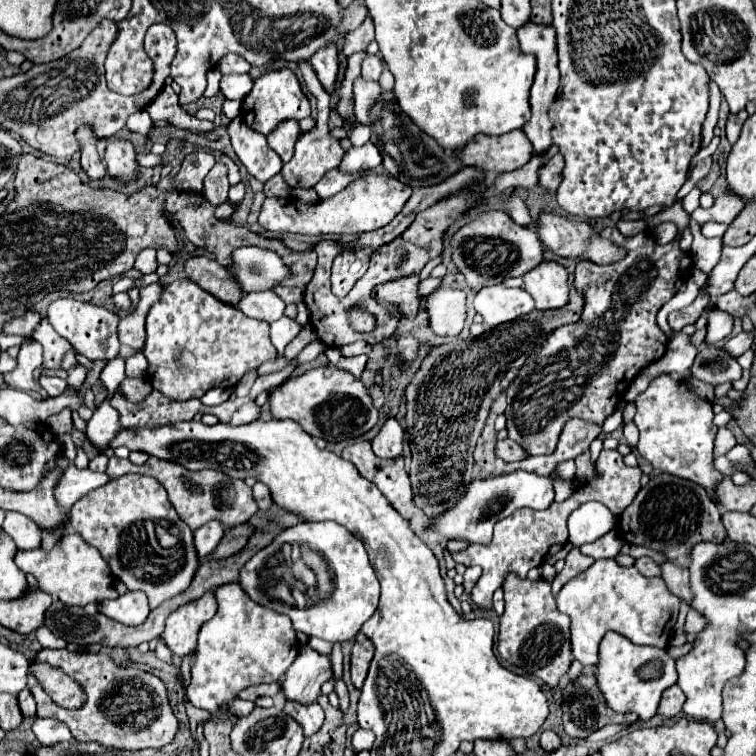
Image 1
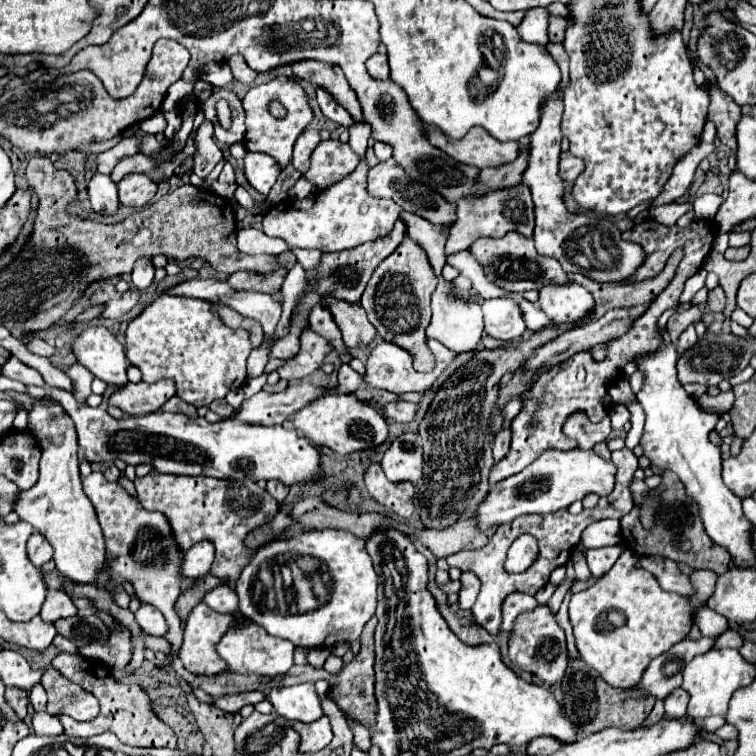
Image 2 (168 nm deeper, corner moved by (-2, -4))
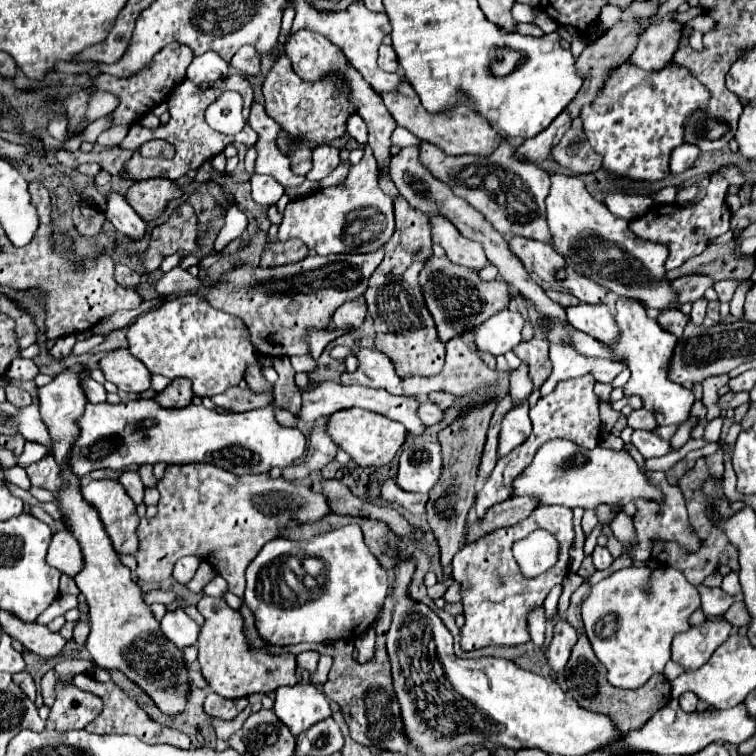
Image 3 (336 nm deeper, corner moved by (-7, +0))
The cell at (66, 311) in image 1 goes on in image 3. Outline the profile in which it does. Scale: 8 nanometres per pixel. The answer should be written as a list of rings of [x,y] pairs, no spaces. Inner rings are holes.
[[[128,349],[108,351],[98,367],[106,381],[112,381],[120,391],[138,395],[150,387],[150,371]]]

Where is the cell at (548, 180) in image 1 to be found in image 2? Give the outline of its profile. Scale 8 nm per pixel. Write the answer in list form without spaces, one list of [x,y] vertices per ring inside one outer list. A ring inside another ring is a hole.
[[[567,151],[567,153],[561,153],[561,161],[559,161],[559,177],[561,177],[563,181],[573,183],[573,181],[579,177],[579,173],[581,173],[583,169],[585,169],[583,159],[571,155],[569,151]]]

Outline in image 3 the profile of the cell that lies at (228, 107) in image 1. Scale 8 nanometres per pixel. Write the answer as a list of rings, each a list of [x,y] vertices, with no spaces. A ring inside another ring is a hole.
[[[230,75],[230,77],[224,77],[224,79],[218,79],[214,83],[208,83],[208,85],[188,85],[188,79],[184,79],[180,85],[174,87],[172,95],[168,95],[168,111],[170,111],[170,121],[166,125],[160,125],[156,129],[146,129],[142,125],[132,125],[128,135],[124,137],[124,141],[120,143],[120,147],[124,149],[132,149],[132,159],[126,163],[124,171],[120,173],[122,177],[128,177],[128,179],[134,179],[134,181],[140,181],[140,179],[148,179],[148,177],[166,177],[170,181],[182,177],[188,169],[198,169],[204,161],[212,159],[214,155],[222,153],[226,145],[230,143],[244,143],[248,147],[252,147],[256,143],[256,131],[252,131],[250,125],[246,125],[238,135],[234,137],[228,137],[228,135],[222,135],[218,131],[214,131],[206,119],[204,119],[204,111],[206,107],[216,101],[218,95],[222,95],[224,91],[236,91],[242,95],[244,99],[244,117],[248,117],[248,109],[250,109],[250,103],[252,103],[252,87],[248,83],[248,79],[244,75]],[[152,139],[166,139],[170,141],[174,147],[176,147],[176,155],[172,159],[164,159],[164,157],[156,157],[156,159],[144,159],[140,155],[140,145],[144,145],[146,141],[152,141]]]

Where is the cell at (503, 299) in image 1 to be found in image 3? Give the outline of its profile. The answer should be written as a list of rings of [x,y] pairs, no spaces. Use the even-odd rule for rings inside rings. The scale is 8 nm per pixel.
[[[502,309],[478,327],[476,347],[492,355],[502,355],[522,341],[522,327],[524,317],[516,309]]]

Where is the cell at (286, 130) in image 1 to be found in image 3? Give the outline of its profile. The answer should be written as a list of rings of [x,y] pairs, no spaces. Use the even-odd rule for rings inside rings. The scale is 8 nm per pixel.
[[[318,145],[312,149],[312,169],[308,171],[306,179],[308,181],[320,181],[324,179],[324,175],[328,175],[328,171],[332,171],[332,167],[336,167],[336,163],[340,163],[340,155],[338,149],[332,145]]]

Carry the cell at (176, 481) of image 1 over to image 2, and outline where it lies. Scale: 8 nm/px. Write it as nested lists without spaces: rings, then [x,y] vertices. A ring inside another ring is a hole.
[[[151,471],[147,477],[135,479],[135,489],[141,505],[147,511],[159,511],[167,517],[175,543],[181,553],[189,551],[195,543],[211,541],[215,545],[215,561],[211,575],[235,589],[239,573],[251,561],[253,551],[245,547],[245,537],[263,523],[269,523],[279,511],[279,503],[259,487],[255,481],[221,481],[215,477],[185,477],[163,475]]]

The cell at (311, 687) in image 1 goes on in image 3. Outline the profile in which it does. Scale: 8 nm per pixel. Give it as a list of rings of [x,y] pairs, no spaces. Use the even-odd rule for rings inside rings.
[[[312,683],[278,687],[276,701],[274,701],[274,713],[276,717],[280,717],[282,723],[290,727],[292,735],[298,735],[312,723],[322,721],[332,715],[328,699]]]

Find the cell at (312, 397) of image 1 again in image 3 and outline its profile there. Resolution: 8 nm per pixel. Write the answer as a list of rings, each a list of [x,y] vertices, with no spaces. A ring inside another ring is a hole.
[[[352,407],[352,409],[340,409],[340,411],[330,415],[328,423],[326,423],[326,433],[358,465],[382,467],[382,465],[388,465],[394,459],[396,451],[404,443],[406,427],[388,419],[388,417],[384,417],[384,415],[378,415],[378,413],[360,409],[360,407]]]

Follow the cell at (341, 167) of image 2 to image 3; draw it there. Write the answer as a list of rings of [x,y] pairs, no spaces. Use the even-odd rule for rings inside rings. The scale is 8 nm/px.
[[[340,161],[340,165],[338,165],[328,177],[324,177],[324,179],[320,181],[320,187],[334,187],[334,185],[340,185],[340,183],[346,179],[350,167],[352,167],[350,161]]]

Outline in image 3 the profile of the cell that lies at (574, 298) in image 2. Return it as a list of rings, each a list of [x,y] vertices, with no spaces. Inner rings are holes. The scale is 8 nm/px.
[[[578,303],[564,307],[566,319],[580,331],[592,335],[594,339],[600,339],[604,343],[616,341],[616,321],[612,315],[612,309],[606,303]]]

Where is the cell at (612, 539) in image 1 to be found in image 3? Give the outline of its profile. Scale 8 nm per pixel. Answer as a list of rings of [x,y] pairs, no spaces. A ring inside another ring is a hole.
[[[596,545],[594,553],[592,553],[592,561],[594,561],[594,567],[596,567],[596,569],[608,569],[608,567],[612,565],[614,557],[610,555],[610,551],[608,551],[606,547]]]

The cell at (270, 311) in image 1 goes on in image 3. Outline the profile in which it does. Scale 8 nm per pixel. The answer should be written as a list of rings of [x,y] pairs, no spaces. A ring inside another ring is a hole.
[[[172,269],[168,273],[164,273],[158,281],[156,281],[156,291],[160,295],[174,295],[174,293],[188,293],[202,287],[202,279],[190,275],[186,269]]]

